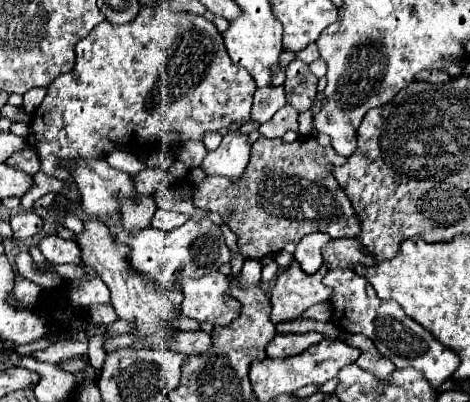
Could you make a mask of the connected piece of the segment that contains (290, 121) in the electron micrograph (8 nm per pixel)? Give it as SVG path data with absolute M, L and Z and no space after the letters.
M285 103L267 123L259 127L263 137L283 137L285 131L297 131L297 109Z

